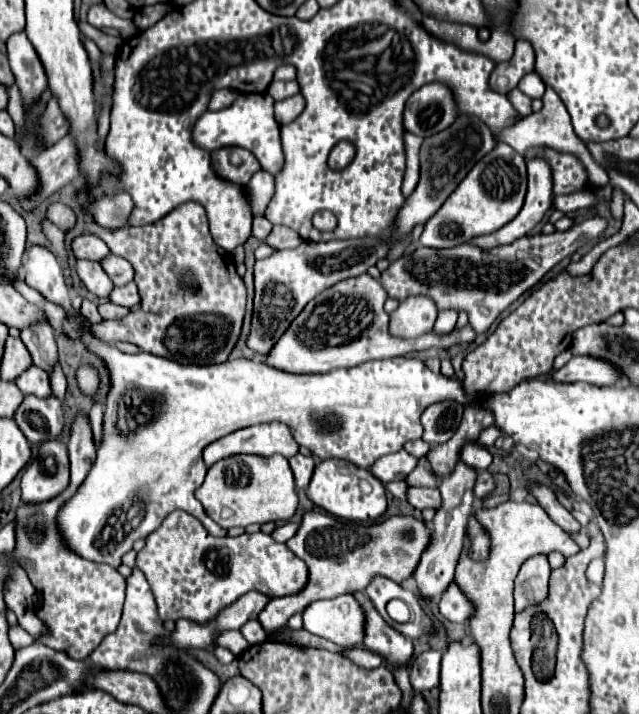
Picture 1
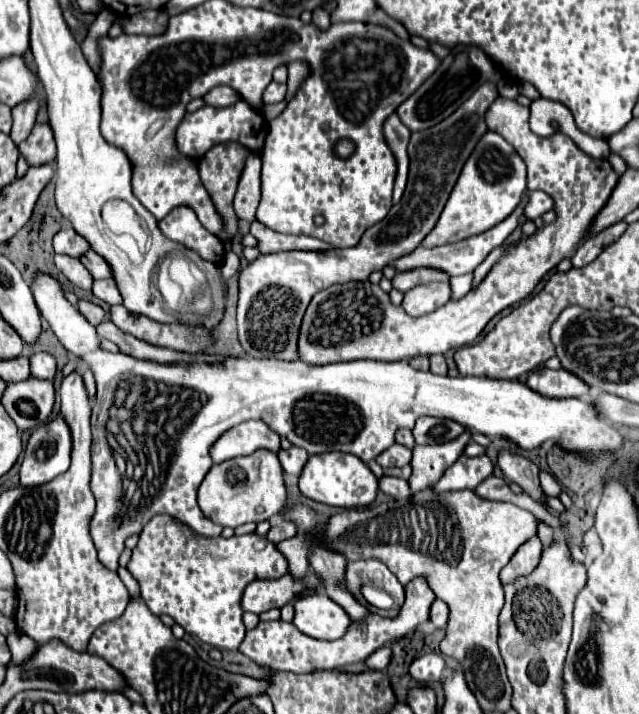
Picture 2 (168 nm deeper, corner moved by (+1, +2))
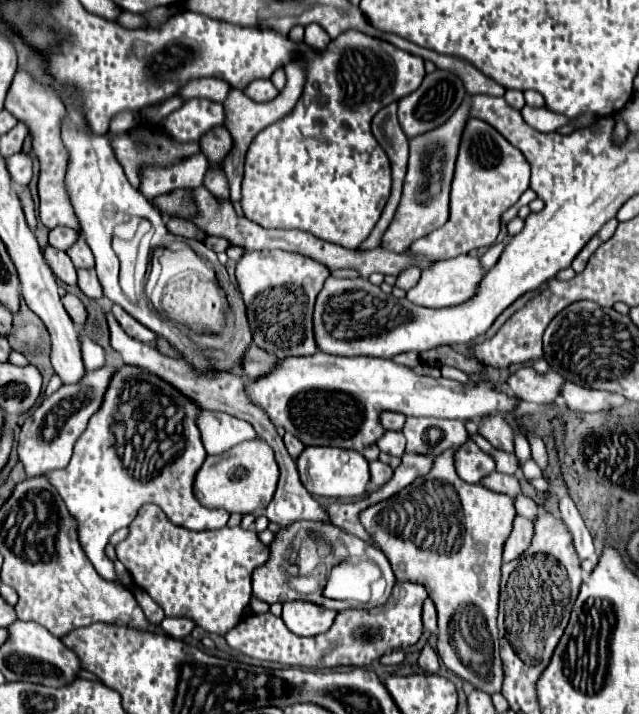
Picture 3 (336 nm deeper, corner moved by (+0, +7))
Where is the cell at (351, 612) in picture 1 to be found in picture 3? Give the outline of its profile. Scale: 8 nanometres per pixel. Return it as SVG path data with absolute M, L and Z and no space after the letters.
M287 601L283 603L281 619L295 635L319 635L331 629L337 611L321 607L311 601Z

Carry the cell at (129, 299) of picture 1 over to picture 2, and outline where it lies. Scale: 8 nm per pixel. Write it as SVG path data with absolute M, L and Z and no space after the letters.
M108 278L108 280L94 280L92 282L92 294L96 298L100 298L102 302L110 304L110 306L112 304L122 304L120 292L118 292L118 288L116 288L116 284L114 284L112 278Z

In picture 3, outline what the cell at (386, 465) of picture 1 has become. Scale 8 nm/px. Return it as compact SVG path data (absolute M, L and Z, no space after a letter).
M387 431L387 433L377 441L377 447L379 447L383 453L401 457L401 455L405 453L405 437L403 437L403 433Z

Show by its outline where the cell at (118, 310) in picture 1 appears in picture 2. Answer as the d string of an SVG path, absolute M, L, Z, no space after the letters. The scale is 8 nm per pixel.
M80 300L80 302L78 302L78 310L82 312L82 316L84 316L92 326L96 326L96 324L100 324L100 322L104 320L104 310L102 310L100 306L88 302L88 300Z

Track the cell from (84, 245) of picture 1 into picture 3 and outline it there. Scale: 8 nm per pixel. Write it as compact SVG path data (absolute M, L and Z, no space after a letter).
M55 227L49 233L49 245L53 245L55 249L61 249L61 251L67 251L77 239L79 239L79 233L71 227Z

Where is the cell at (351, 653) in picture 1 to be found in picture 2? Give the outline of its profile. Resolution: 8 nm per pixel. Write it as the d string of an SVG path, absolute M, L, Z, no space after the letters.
M382 646L378 652L374 652L374 654L366 660L366 666L368 666L370 670L384 670L384 668L390 664L390 658L392 658L390 646Z

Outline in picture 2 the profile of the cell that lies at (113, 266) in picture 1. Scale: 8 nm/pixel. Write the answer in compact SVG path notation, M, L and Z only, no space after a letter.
M88 250L84 252L84 256L80 256L80 262L88 268L88 272L94 276L94 278L104 278L104 276L112 276L112 270L108 268L106 260L100 258L94 250Z

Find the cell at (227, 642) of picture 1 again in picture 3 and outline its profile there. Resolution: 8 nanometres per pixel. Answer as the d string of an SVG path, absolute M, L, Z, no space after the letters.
M145 505L131 523L131 533L117 547L119 561L127 567L137 587L145 589L157 605L163 607L167 617L187 617L207 633L225 635L243 615L251 599L251 575L257 567L269 561L269 547L263 545L255 531L241 527L223 527L215 531L191 531L173 525L157 505Z

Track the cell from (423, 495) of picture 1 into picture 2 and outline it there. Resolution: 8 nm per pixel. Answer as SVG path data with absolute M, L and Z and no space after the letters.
M382 476L378 480L378 488L384 494L388 494L392 498L398 498L398 500L406 500L406 498L412 496L412 492L408 488L408 482L402 480L402 478L396 478L396 476Z

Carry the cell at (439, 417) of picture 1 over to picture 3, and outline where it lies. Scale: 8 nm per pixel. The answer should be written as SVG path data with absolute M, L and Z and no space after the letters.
M407 417L405 431L407 451L437 455L451 447L461 447L469 433L461 421L435 419L435 417Z

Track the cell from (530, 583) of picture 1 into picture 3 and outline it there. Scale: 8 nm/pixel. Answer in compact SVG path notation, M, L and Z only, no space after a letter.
M517 517L513 523L513 531L505 543L503 563L519 559L529 549L531 539L533 539L533 521L529 521L525 517Z

